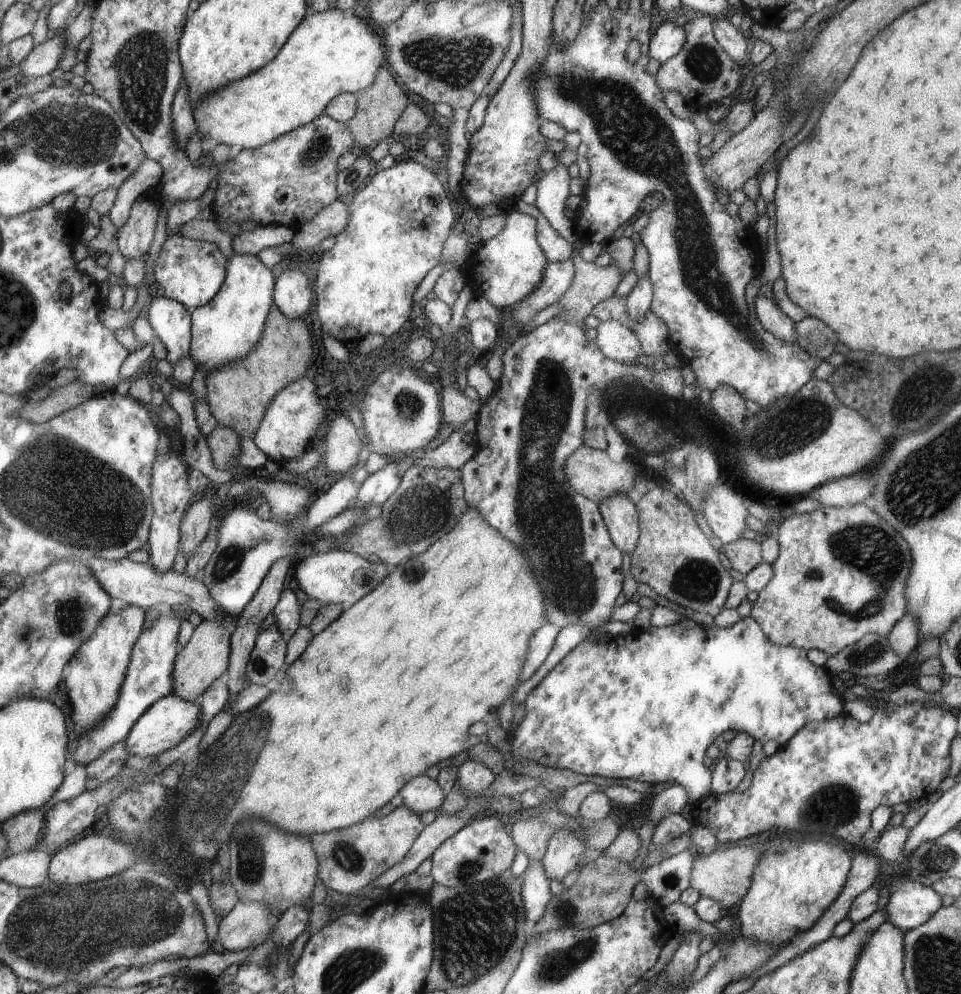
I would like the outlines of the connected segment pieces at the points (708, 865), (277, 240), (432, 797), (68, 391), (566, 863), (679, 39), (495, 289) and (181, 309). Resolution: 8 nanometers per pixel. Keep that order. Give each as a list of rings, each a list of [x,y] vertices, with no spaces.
[[[716,846],[712,854],[702,858],[701,852],[696,857],[691,874],[691,886],[700,892],[702,897],[718,900],[726,908],[727,916],[733,914],[736,906],[745,898],[753,880],[753,872],[761,862],[762,850],[758,846]]]
[[[258,225],[253,231],[242,232],[233,236],[233,252],[241,255],[258,256],[264,248],[277,247],[290,243],[294,231],[284,225]]]
[[[418,775],[398,791],[402,796],[403,805],[418,815],[430,810],[439,812],[444,800],[444,792],[436,779],[426,775]]]
[[[76,379],[64,386],[54,388],[46,398],[38,401],[30,400],[21,408],[21,416],[34,423],[45,423],[61,412],[69,411],[84,403],[94,394],[94,386],[87,385]]]
[[[565,829],[554,832],[541,860],[546,876],[551,881],[562,881],[568,872],[574,872],[586,849],[586,844],[576,836],[576,833]]]
[[[672,19],[662,23],[654,32],[653,38],[650,39],[648,47],[650,58],[660,64],[676,56],[686,42],[684,27],[679,27],[674,23]]]
[[[518,210],[508,212],[502,232],[483,241],[475,252],[470,252],[460,269],[473,294],[484,297],[496,308],[513,307],[530,294],[542,280],[550,263],[537,239],[537,220]]]
[[[156,297],[150,302],[147,321],[167,348],[165,358],[174,366],[191,347],[191,313],[179,302]]]

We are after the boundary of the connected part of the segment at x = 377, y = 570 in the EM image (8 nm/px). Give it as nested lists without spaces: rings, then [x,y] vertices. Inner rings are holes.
[[[342,549],[315,553],[298,563],[295,570],[299,590],[324,605],[340,603],[344,610],[370,594],[388,576],[384,563],[371,563],[365,557]]]

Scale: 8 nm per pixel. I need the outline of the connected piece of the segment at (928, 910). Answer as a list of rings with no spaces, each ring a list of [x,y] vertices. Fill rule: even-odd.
[[[895,875],[887,886],[891,895],[885,906],[886,920],[903,931],[920,927],[942,907],[942,896],[935,889],[910,876]]]

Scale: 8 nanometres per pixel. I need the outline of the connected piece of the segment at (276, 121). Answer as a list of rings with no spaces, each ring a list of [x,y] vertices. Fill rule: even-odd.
[[[328,9],[305,16],[274,60],[247,77],[231,82],[224,88],[207,95],[193,109],[193,117],[198,130],[202,133],[202,138],[212,138],[230,147],[253,149],[276,140],[298,127],[312,123],[314,119],[324,114],[325,108],[336,96],[342,93],[356,95],[374,84],[384,60],[388,60],[385,41],[383,36],[378,34],[380,30],[375,26],[370,32],[370,26],[364,20],[338,9]]]

